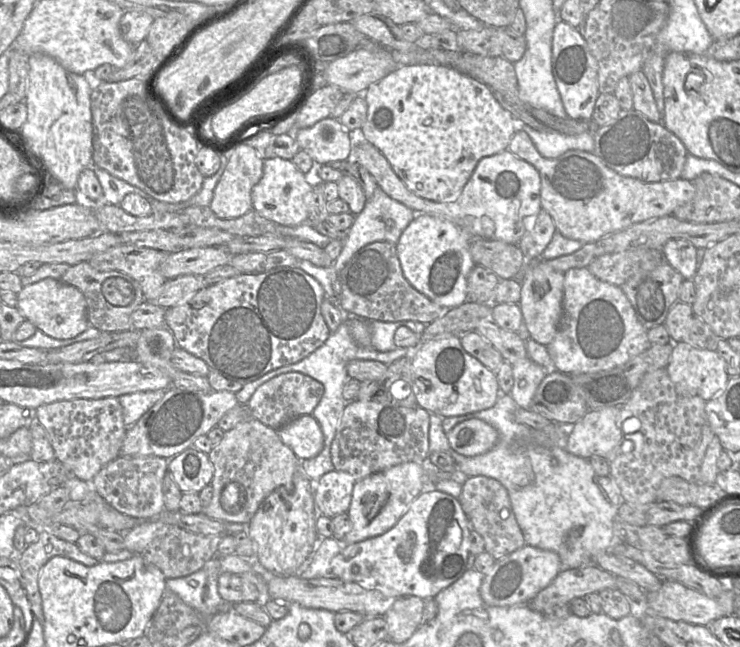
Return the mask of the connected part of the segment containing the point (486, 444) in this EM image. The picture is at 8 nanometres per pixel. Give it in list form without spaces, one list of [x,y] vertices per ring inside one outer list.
[[[476,418],[458,423],[446,435],[450,446],[457,453],[467,457],[485,454],[499,441],[498,431]]]

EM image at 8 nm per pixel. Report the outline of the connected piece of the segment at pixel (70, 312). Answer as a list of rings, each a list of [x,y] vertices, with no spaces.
[[[45,278],[22,287],[17,294],[17,308],[22,316],[30,321],[37,330],[58,339],[65,340],[78,336],[89,326],[87,302],[80,290],[52,278]]]

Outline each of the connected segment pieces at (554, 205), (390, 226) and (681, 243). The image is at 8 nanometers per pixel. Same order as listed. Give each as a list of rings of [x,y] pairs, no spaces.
[[[522,130],[514,133],[508,149],[539,172],[541,208],[550,214],[557,231],[582,243],[595,242],[635,223],[672,215],[676,207],[690,201],[695,194],[690,180],[679,177],[650,183],[622,176],[593,153],[570,150],[555,159],[542,157]]]
[[[378,186],[373,195],[366,200],[363,210],[354,216],[351,227],[344,233],[345,242],[342,251],[333,263],[337,275],[339,276],[345,264],[364,246],[376,241],[387,241],[396,244],[415,215],[416,213],[413,210],[389,197]]]
[[[670,239],[661,248],[668,262],[684,279],[692,279],[698,269],[697,248],[686,239]]]

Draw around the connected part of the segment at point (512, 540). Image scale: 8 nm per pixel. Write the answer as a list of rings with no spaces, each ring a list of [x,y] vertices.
[[[478,475],[469,476],[462,484],[462,492],[458,498],[466,514],[471,529],[475,529],[485,541],[485,551],[497,561],[526,545],[523,532],[516,520],[507,489],[496,479]]]

